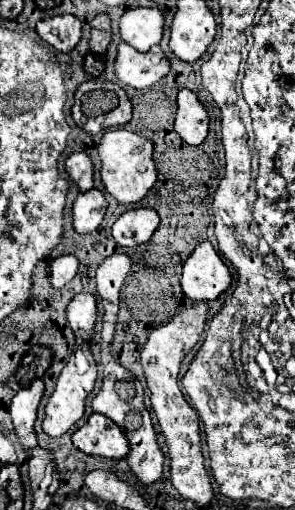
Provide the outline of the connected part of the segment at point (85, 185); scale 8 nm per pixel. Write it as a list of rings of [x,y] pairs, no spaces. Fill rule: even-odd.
[[[73,152],[65,160],[65,170],[73,184],[77,184],[79,192],[87,192],[93,188],[93,164],[85,152]]]

